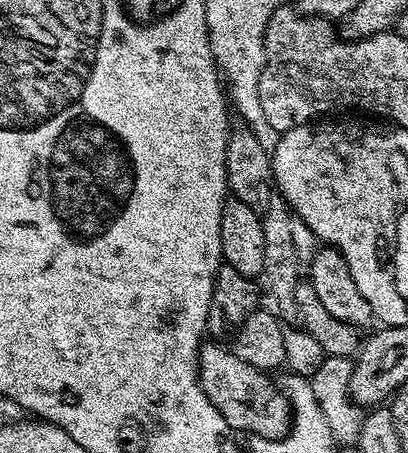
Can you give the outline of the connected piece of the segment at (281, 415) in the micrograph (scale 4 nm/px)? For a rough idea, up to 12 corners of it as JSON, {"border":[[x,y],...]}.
{"border":[[201,344],[200,386],[237,434],[283,437],[292,407],[267,372]]}

